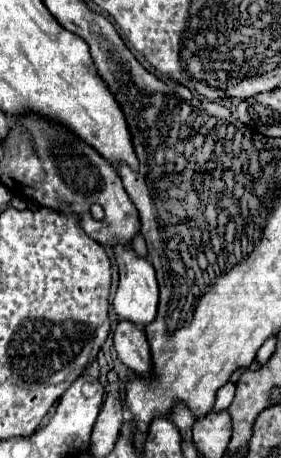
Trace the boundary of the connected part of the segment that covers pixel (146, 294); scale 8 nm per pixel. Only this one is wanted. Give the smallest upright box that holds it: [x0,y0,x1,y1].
[113,246,159,328]

